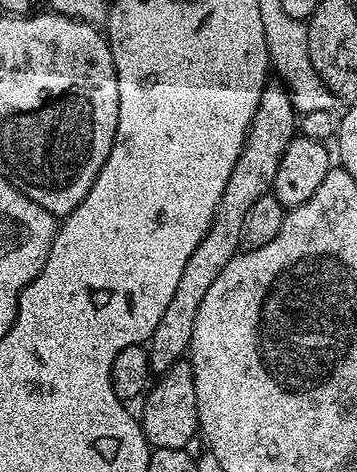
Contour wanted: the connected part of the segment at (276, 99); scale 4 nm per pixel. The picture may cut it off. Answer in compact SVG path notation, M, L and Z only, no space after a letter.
M267 85L251 121L251 127L247 129L247 139L233 168L233 176L229 176L229 184L225 184L215 221L211 223L209 232L205 232L201 244L197 244L197 252L189 256L189 264L185 264L185 272L181 272L177 292L173 292L173 300L169 300L165 307L165 316L161 316L157 328L153 328L151 333L149 353L151 368L156 375L162 376L172 364L180 361L190 351L197 308L201 308L201 300L205 300L205 292L209 292L213 280L221 276L221 268L225 268L225 264L229 264L229 260L233 260L233 256L240 253L243 225L249 208L253 208L253 204L257 204L261 196L272 193L277 164L281 164L281 156L296 134L297 115L291 103L291 95L282 85Z

